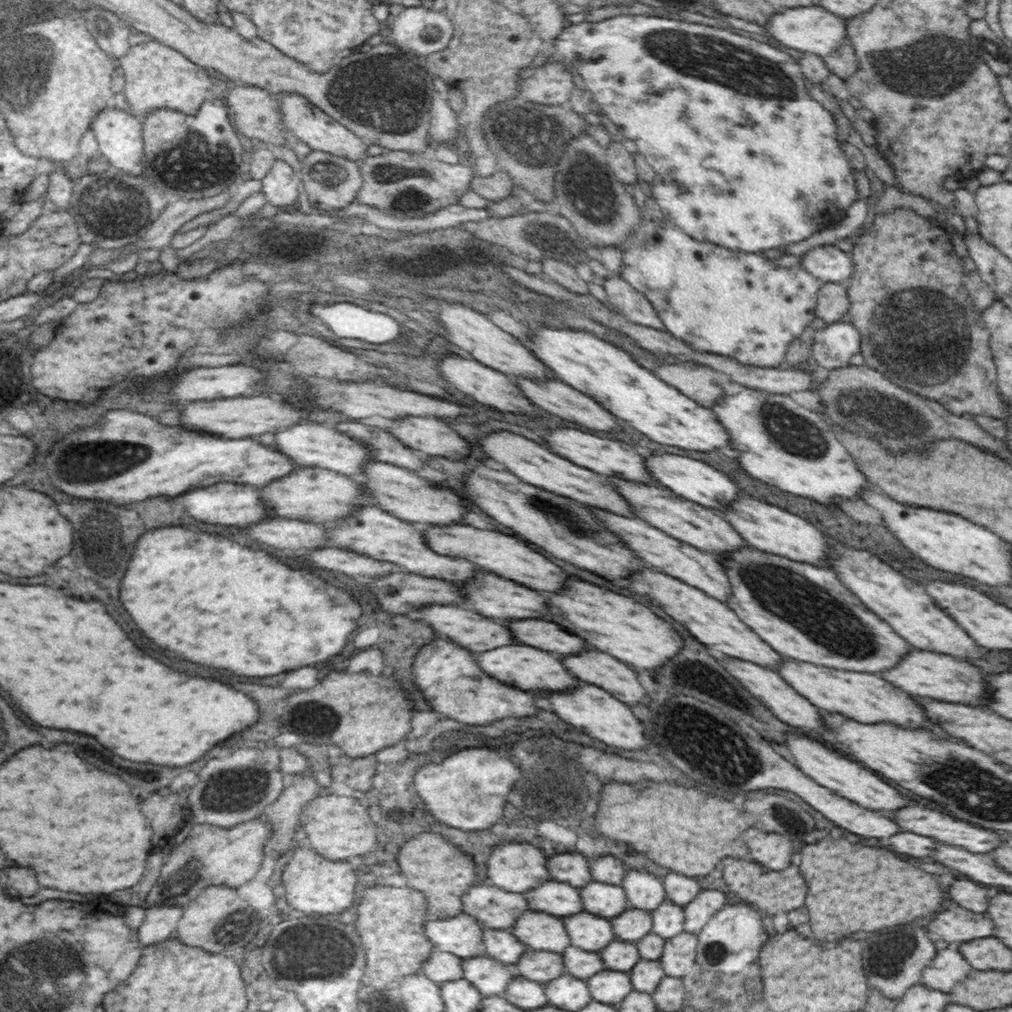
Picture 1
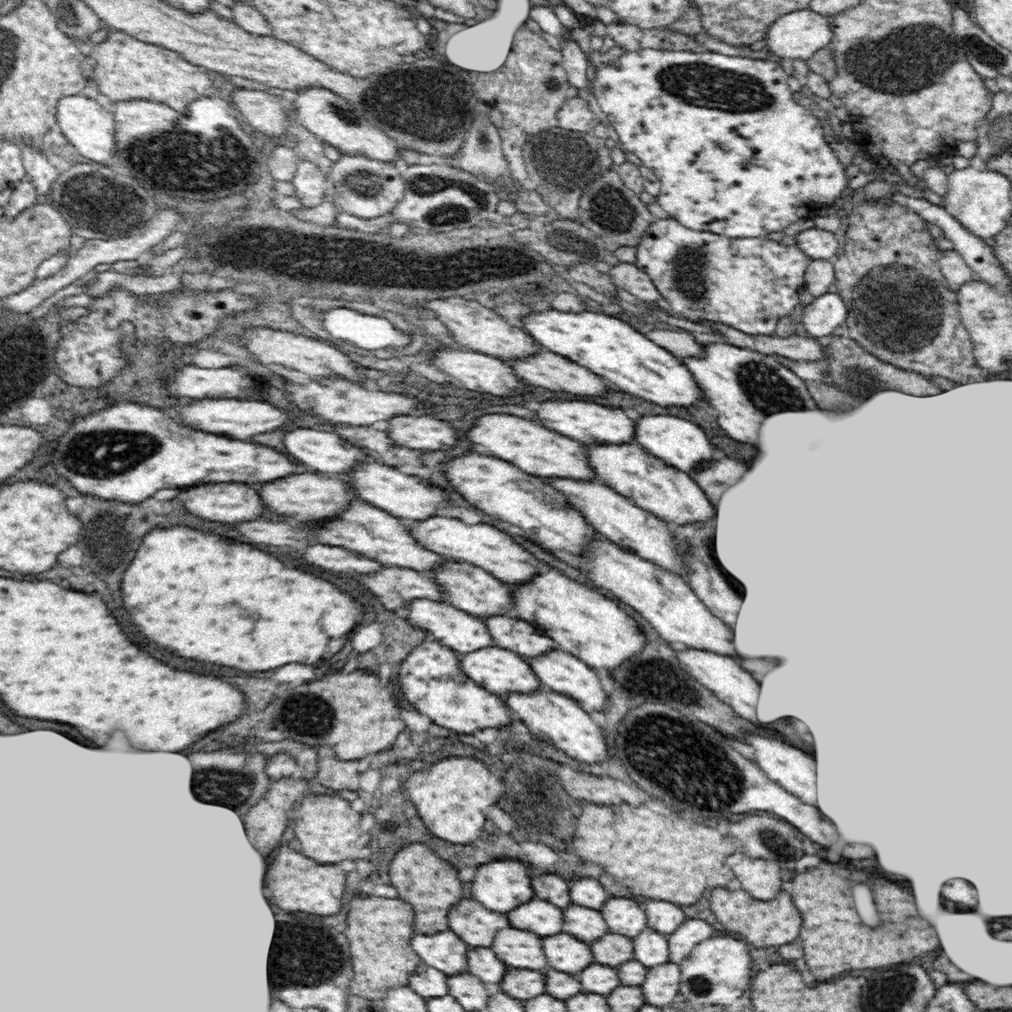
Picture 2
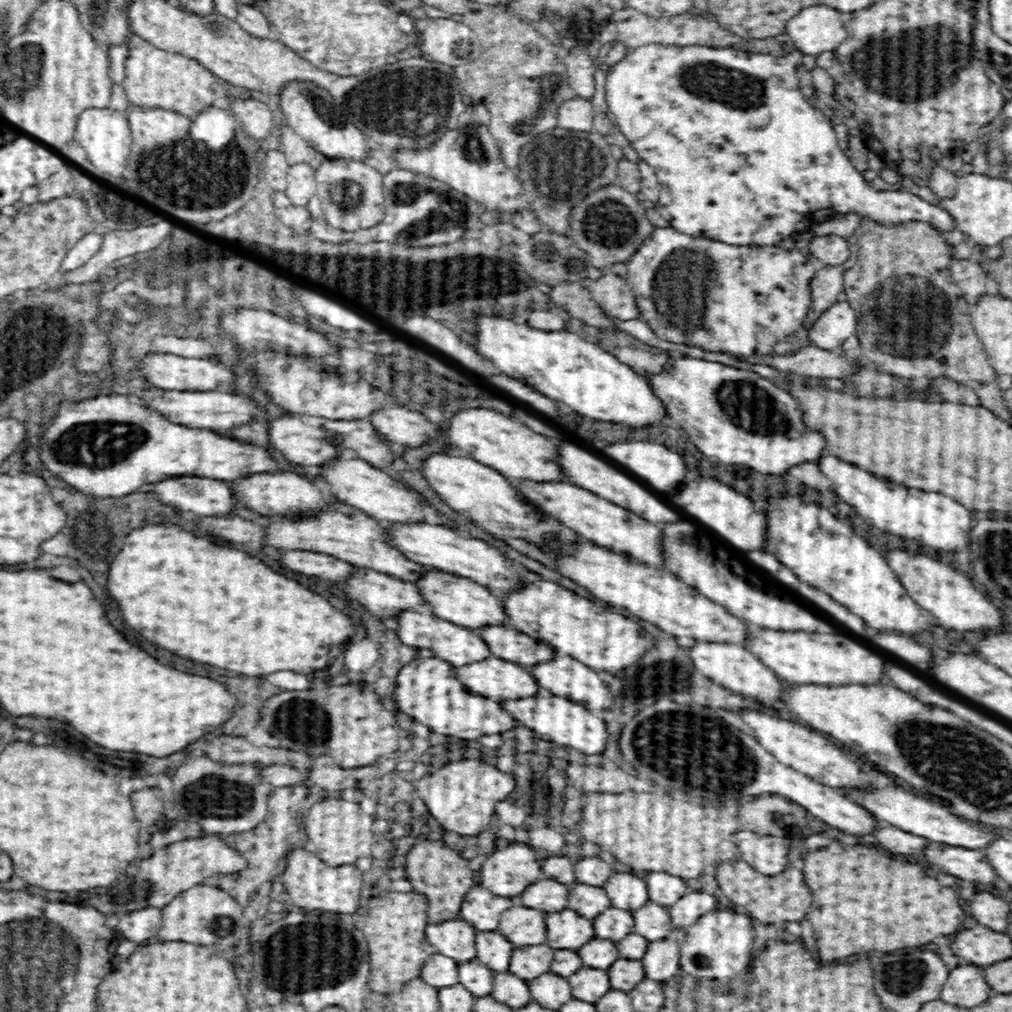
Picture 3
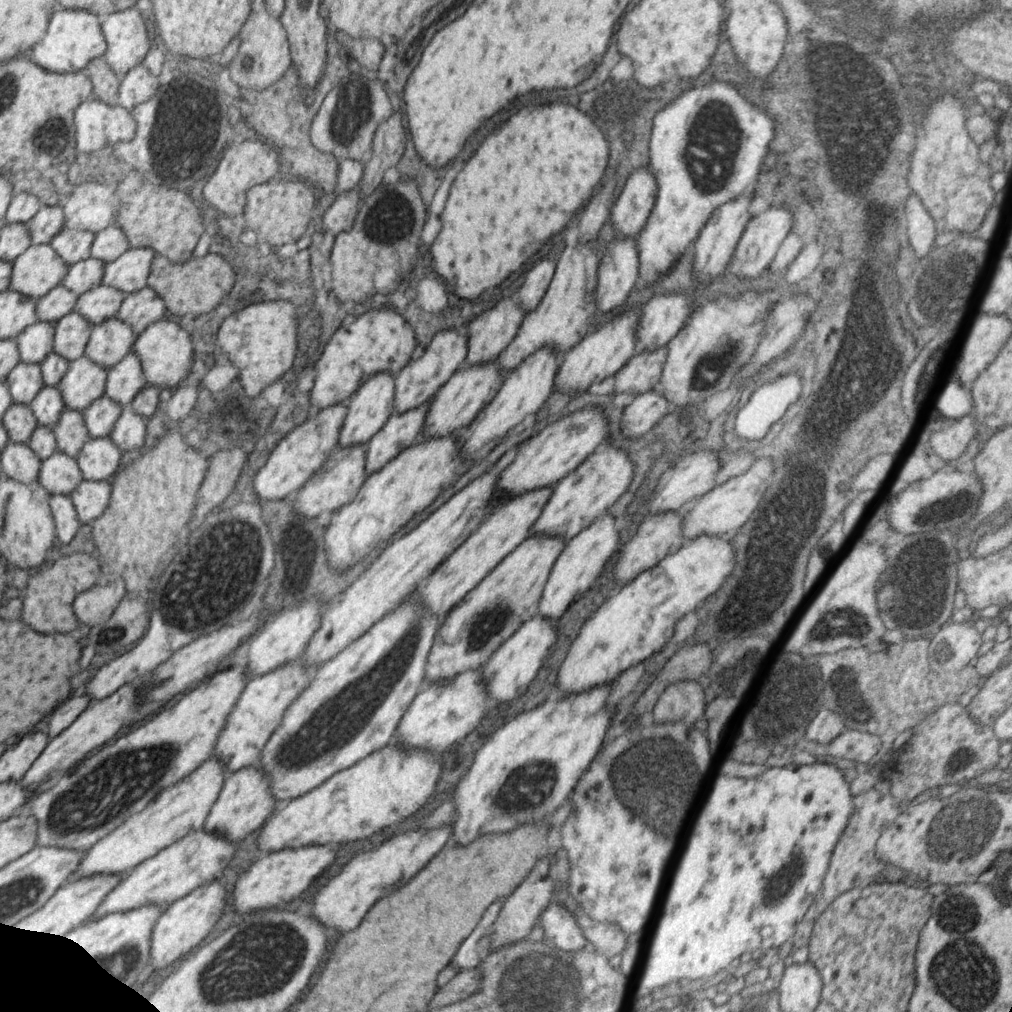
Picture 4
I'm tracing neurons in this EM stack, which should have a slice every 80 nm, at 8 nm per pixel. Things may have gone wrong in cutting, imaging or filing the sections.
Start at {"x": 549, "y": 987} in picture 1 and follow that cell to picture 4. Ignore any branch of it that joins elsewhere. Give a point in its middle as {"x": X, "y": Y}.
{"x": 35, "y": 343}

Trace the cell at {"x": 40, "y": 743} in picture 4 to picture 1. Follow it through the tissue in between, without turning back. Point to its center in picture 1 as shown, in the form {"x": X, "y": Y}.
{"x": 980, "y": 870}

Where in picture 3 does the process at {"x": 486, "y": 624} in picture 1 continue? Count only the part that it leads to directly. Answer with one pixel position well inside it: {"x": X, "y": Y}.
{"x": 459, "y": 646}

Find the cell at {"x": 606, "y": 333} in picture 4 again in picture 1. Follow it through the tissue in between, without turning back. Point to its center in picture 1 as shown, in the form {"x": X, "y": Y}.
{"x": 425, "y": 503}

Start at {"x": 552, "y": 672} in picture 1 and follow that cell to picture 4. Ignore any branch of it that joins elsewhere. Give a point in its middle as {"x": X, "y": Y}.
{"x": 371, "y": 405}

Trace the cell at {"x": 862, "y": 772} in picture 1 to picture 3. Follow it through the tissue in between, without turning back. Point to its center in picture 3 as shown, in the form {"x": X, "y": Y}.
{"x": 805, "y": 751}

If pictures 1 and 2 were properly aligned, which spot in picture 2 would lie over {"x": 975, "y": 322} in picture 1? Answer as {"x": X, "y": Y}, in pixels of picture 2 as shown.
{"x": 947, "y": 292}

